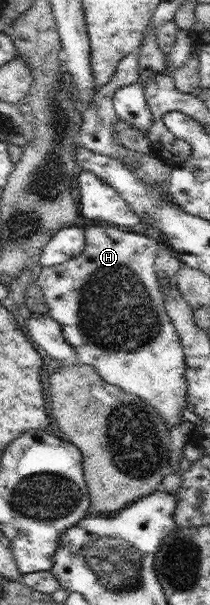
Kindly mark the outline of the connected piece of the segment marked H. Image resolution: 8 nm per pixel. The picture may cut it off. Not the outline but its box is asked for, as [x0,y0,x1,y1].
[36,225,188,430]

